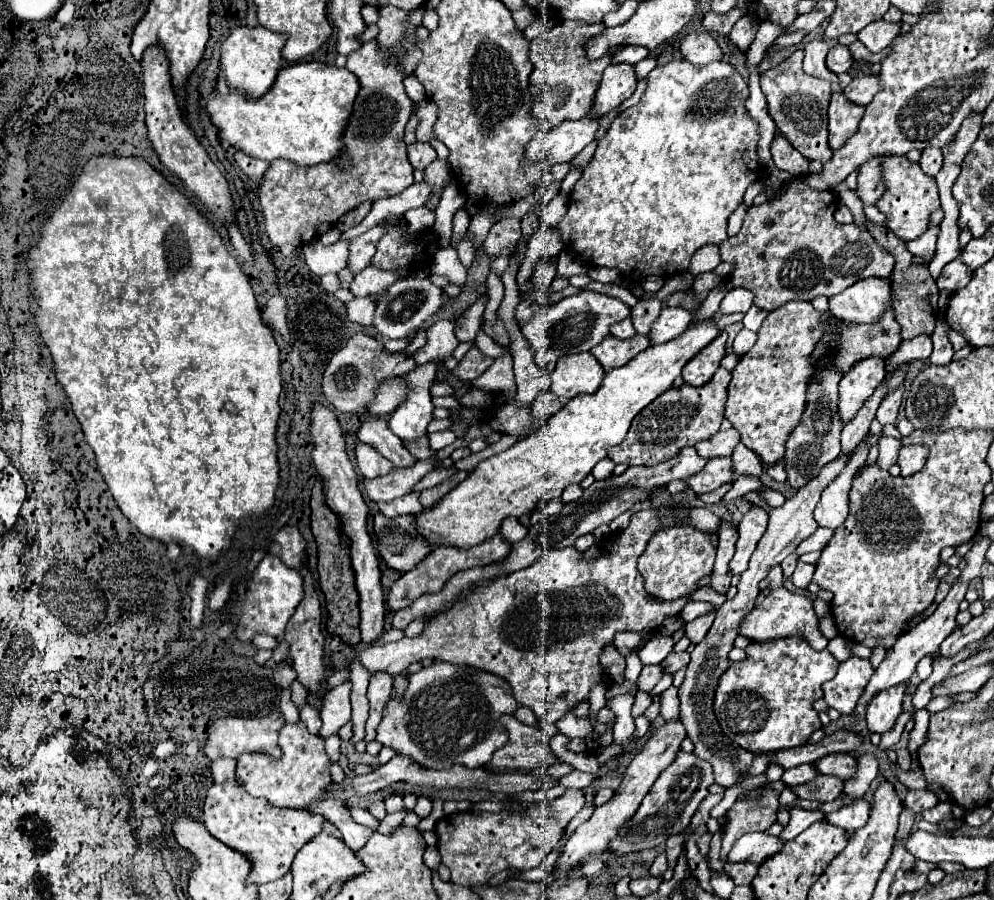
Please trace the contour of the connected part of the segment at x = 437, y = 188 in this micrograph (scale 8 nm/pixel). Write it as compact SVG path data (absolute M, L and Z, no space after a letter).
M434 160L430 166L424 168L424 180L434 186L434 196L428 204L430 210L436 208L438 204L438 198L440 198L440 192L442 192L442 186L452 178L452 172L450 166L446 164L446 160Z

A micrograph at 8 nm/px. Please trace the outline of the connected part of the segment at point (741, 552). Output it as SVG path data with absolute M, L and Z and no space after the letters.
M752 508L740 522L738 532L740 538L736 542L736 554L728 564L728 574L742 574L748 568L748 560L752 556L752 550L756 548L758 540L762 538L764 530L768 526L768 512L762 508Z

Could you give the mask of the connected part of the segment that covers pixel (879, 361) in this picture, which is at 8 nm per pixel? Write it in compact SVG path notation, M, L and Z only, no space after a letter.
M866 358L858 362L840 380L840 402L838 412L842 424L850 422L854 414L864 406L864 402L874 394L876 386L886 378L884 358Z

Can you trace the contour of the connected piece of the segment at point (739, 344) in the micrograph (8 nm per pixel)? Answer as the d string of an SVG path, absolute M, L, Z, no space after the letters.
M742 328L742 330L740 330L740 334L738 334L738 336L736 336L736 340L734 340L734 346L732 346L732 348L734 348L734 352L736 352L736 354L740 354L740 356L742 356L742 354L746 354L746 352L754 346L756 338L758 338L758 336L756 336L756 332Z

